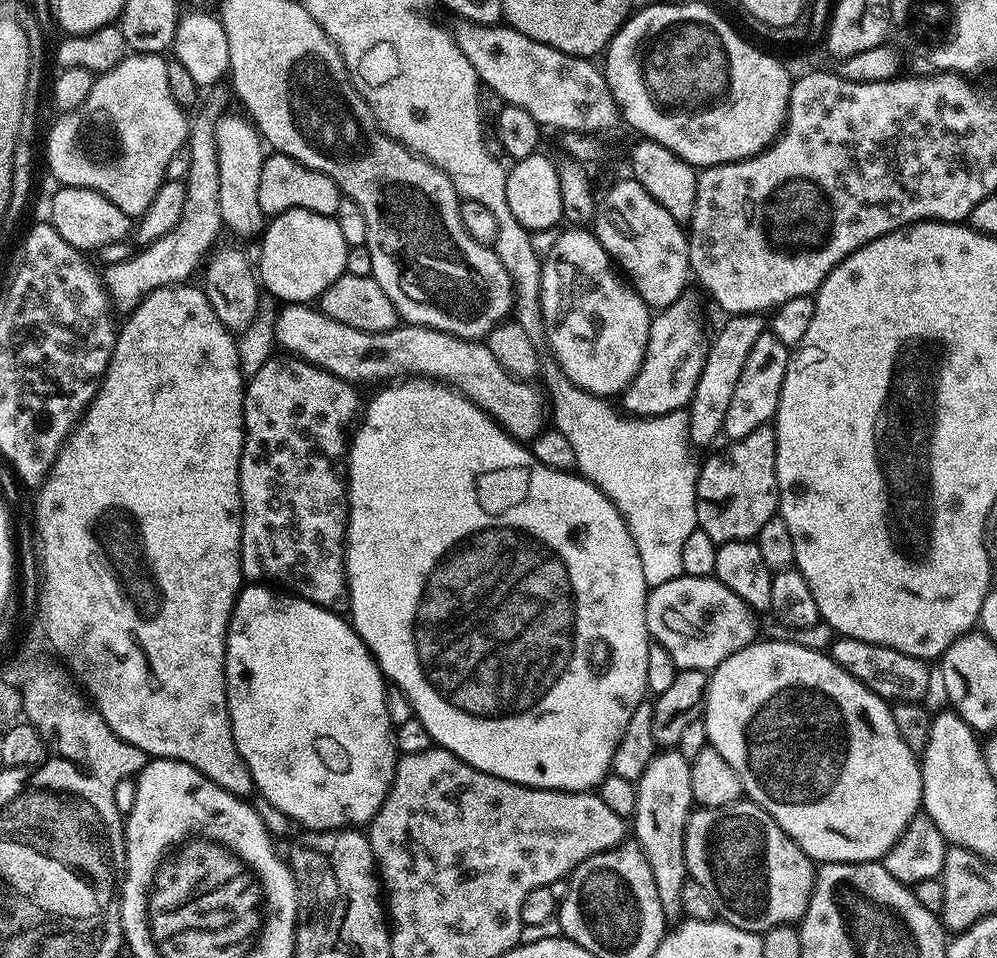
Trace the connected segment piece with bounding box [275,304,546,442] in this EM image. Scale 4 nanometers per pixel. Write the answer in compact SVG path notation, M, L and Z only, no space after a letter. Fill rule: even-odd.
M289 304L282 310L276 320L275 343L285 353L317 364L338 378L349 382L396 382L401 378L443 382L475 402L514 440L531 442L545 431L545 397L528 385L531 383L501 368L494 354L490 354L487 343L463 340L449 332L415 326L397 326L388 332L363 332L354 326L334 322L334 318L308 304Z

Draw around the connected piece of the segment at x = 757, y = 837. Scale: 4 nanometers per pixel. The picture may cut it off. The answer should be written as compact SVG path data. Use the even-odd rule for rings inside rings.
M741 798L735 804L717 808L697 807L688 817L684 831L684 853L689 877L710 894L716 915L725 924L763 934L772 928L783 924L795 925L804 919L812 888L816 885L814 862L788 837L786 830L774 822L766 809L759 808L751 800Z

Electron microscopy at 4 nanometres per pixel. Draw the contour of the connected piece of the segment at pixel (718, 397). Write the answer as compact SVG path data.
M755 312L732 314L709 343L706 354L706 366L702 366L702 374L698 378L698 386L694 386L692 402L686 411L688 414L688 436L693 445L708 444L717 435L721 435L726 418L726 410L730 410L730 398L734 398L734 386L738 386L738 377L742 375L742 366L746 366L746 357L750 354L750 346L758 342L761 332L765 331L766 320Z

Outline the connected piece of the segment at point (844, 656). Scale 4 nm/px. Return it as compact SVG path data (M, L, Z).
M840 636L832 642L830 655L834 663L842 666L842 670L846 670L854 678L858 678L858 682L862 682L864 687L870 689L874 694L881 696L883 700L889 702L920 702L925 699L923 696L928 692L929 665L925 661L914 658L910 654L902 654L893 648L878 646L870 642L862 642L858 638Z

